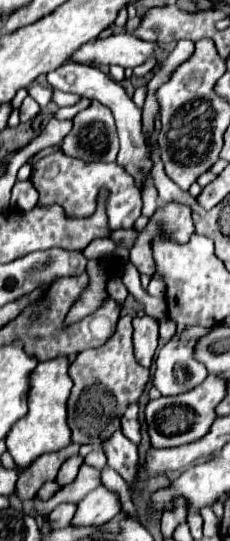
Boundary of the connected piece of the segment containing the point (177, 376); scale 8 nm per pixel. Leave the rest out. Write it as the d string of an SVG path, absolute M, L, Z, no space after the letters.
M188 326L160 348L154 386L162 392L162 396L182 394L204 382L208 372L206 366L194 358L194 346L198 344L198 338L210 334L210 330L212 328L204 326Z

